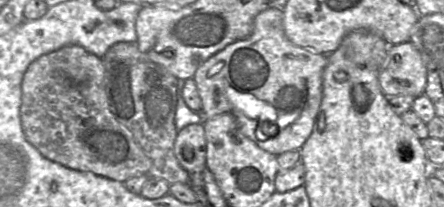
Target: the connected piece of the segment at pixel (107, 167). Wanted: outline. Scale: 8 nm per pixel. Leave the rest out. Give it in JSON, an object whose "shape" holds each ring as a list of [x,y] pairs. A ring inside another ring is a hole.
{"shape":[[[79,45],[64,46],[28,66],[21,90],[24,135],[45,158],[123,183],[135,176],[149,175],[151,159],[111,111],[101,58]]]}

